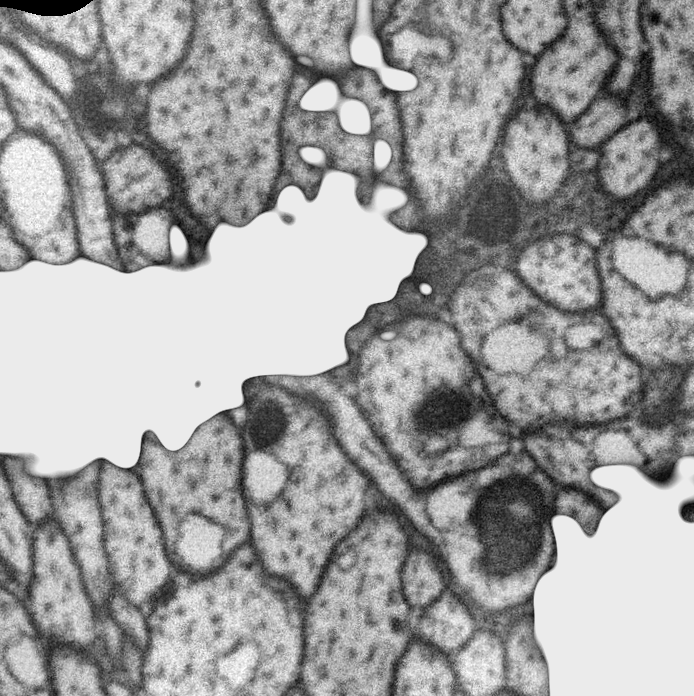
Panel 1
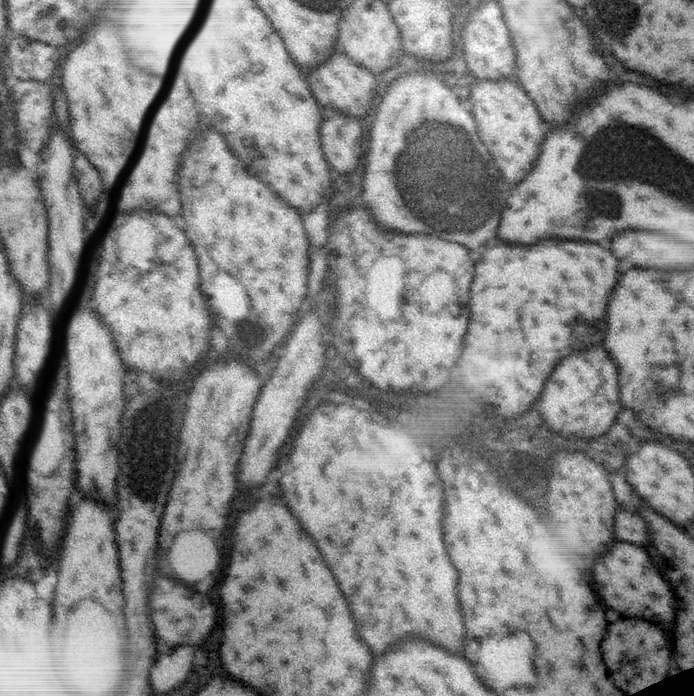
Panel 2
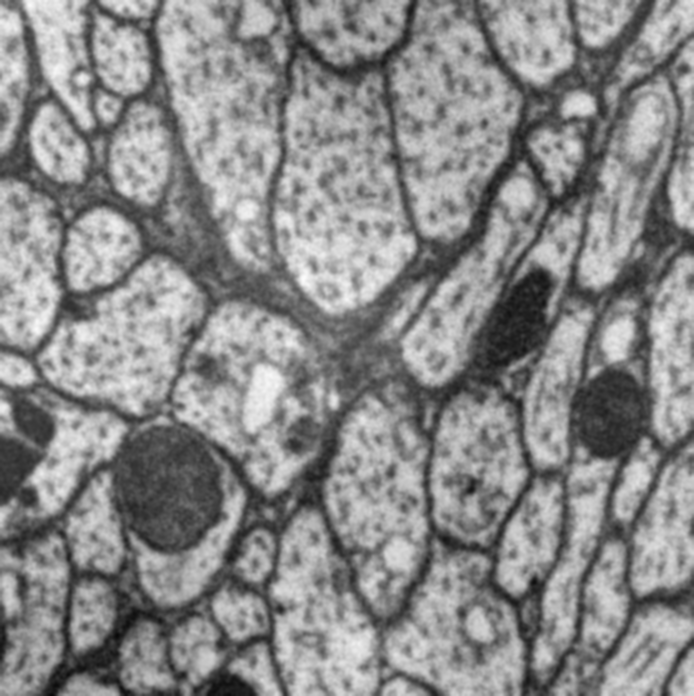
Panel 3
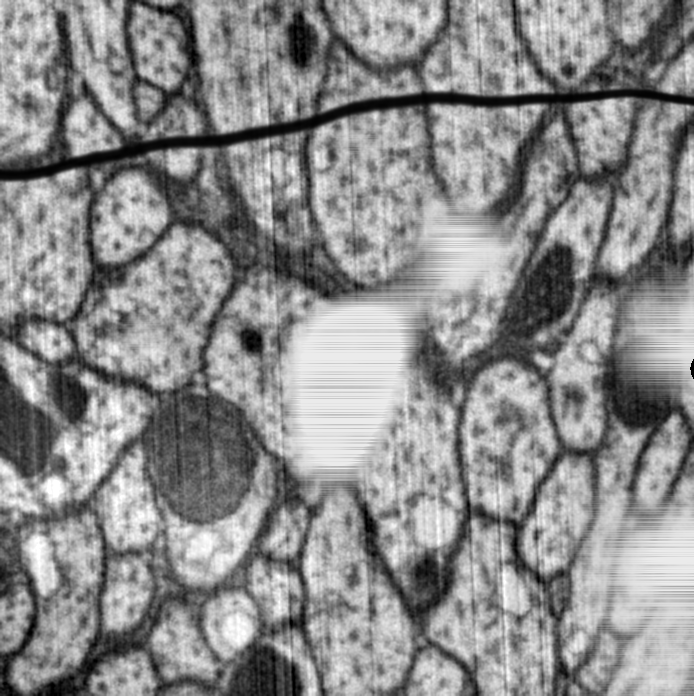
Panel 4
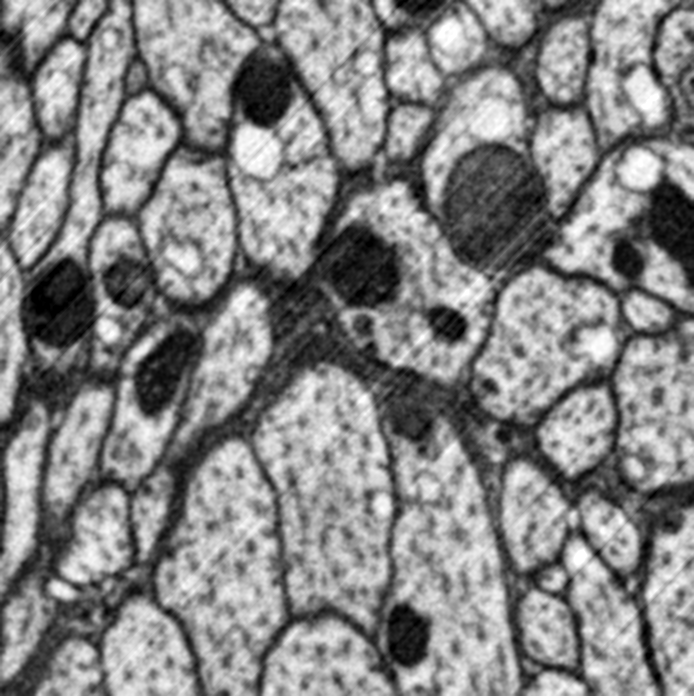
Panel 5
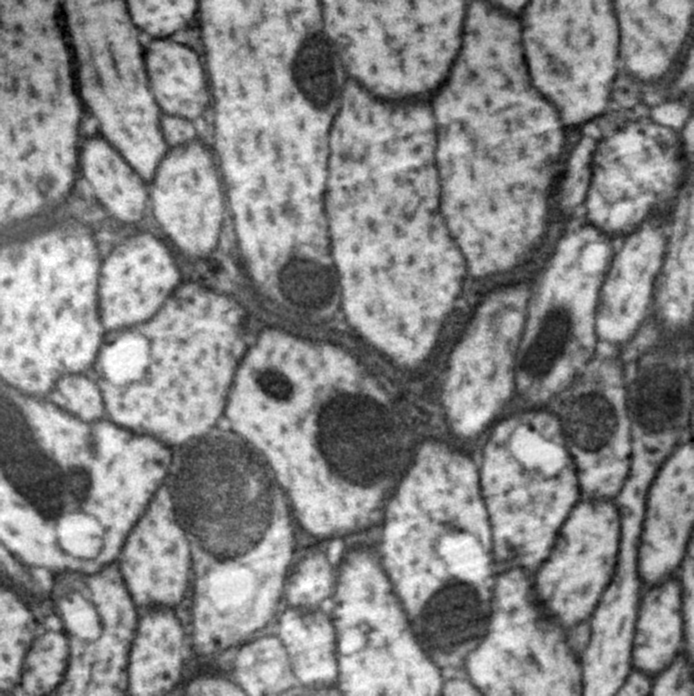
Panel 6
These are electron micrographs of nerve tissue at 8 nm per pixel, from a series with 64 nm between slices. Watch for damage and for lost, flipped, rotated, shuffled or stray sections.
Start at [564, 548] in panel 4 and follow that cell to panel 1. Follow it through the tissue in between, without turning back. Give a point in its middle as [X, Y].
[132, 545]

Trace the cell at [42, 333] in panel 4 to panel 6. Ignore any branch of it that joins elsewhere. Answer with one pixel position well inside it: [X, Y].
[85, 400]

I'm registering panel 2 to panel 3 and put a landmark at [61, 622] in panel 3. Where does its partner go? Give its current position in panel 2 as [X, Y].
[508, 16]

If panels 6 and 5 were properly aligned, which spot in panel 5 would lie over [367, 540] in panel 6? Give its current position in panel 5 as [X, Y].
[351, 162]

